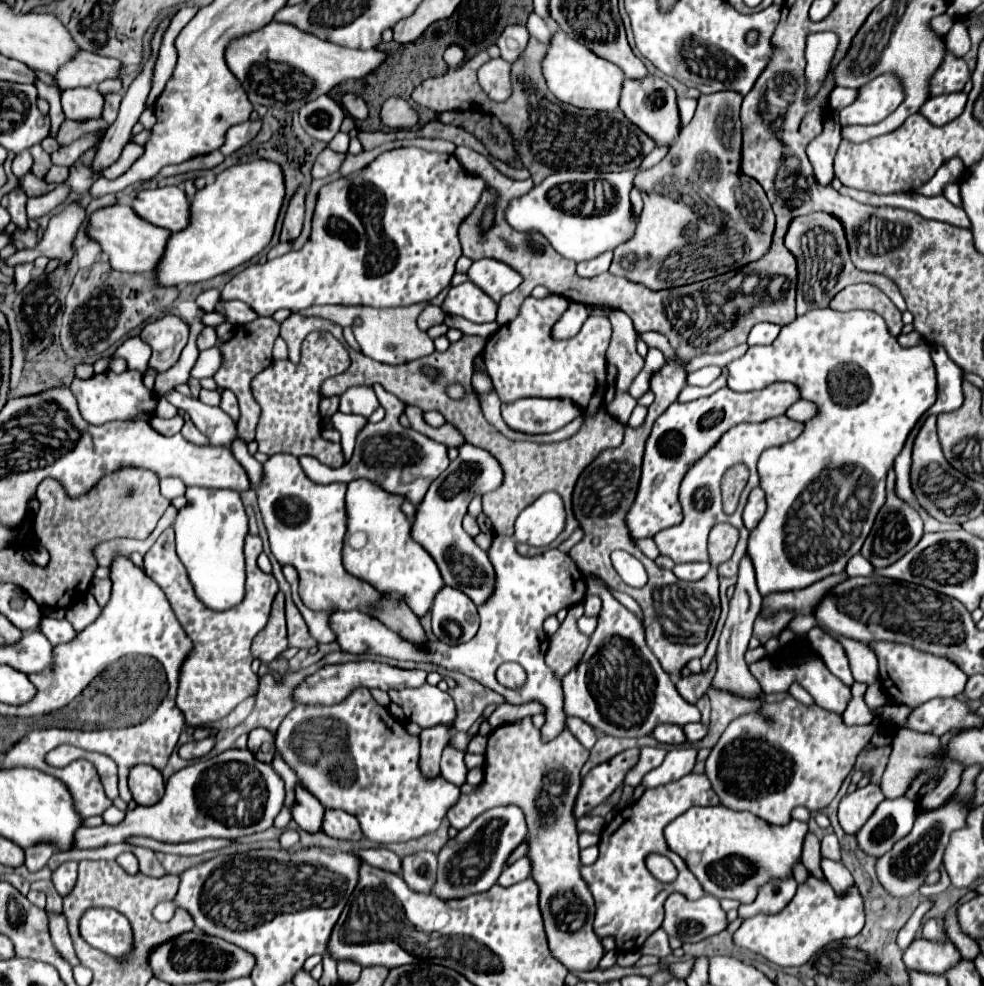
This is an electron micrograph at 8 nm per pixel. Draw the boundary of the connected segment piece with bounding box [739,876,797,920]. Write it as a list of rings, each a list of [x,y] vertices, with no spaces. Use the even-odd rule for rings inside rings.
[[[793,876],[769,880],[765,886],[761,886],[757,898],[751,904],[741,904],[739,918],[745,920],[755,914],[777,914],[791,902],[795,890],[797,882]]]

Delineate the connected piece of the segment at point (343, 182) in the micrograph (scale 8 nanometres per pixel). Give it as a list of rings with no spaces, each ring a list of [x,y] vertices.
[[[407,146],[407,148],[395,148],[389,152],[383,152],[381,156],[377,156],[369,166],[357,170],[355,174],[343,176],[339,180],[327,182],[319,192],[317,192],[317,204],[315,204],[315,212],[313,212],[313,222],[311,222],[311,234],[309,240],[305,242],[305,246],[297,252],[287,252],[279,258],[267,260],[265,264],[251,264],[247,266],[243,272],[239,272],[237,276],[233,276],[223,292],[221,298],[223,300],[241,300],[245,302],[249,308],[253,308],[257,312],[257,316],[273,316],[279,308],[291,308],[293,312],[299,312],[303,308],[309,306],[317,306],[317,304],[343,304],[343,306],[373,306],[373,308],[381,308],[381,306],[409,306],[409,304],[419,304],[419,302],[431,302],[443,288],[449,286],[451,276],[455,274],[455,262],[461,258],[461,244],[459,244],[459,236],[457,230],[461,226],[461,222],[473,212],[473,208],[477,206],[483,190],[487,188],[487,182],[475,174],[469,174],[461,168],[461,164],[457,162],[455,156],[451,154],[439,154],[439,152],[427,152],[415,146]]]

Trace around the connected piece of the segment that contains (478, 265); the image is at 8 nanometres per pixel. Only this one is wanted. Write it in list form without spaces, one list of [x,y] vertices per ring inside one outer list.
[[[483,258],[471,264],[467,276],[475,286],[479,286],[485,294],[489,294],[495,302],[499,302],[505,294],[519,286],[519,274],[503,262]]]

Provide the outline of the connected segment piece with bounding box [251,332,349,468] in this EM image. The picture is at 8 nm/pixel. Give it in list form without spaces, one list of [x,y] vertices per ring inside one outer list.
[[[311,332],[303,340],[301,362],[291,364],[289,360],[273,362],[267,370],[255,376],[253,380],[253,396],[261,406],[261,418],[257,424],[255,442],[259,444],[259,452],[271,456],[277,452],[287,452],[293,456],[313,456],[321,464],[329,468],[339,468],[343,464],[343,450],[339,444],[323,440],[321,434],[321,382],[335,374],[341,374],[349,368],[349,352],[343,344],[333,338],[329,332]]]

